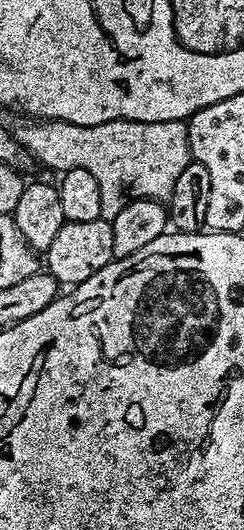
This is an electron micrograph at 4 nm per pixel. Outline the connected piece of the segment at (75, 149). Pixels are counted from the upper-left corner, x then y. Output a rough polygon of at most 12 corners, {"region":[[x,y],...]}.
{"region":[[186,120],[30,122],[41,167],[88,170],[102,219],[165,201],[192,162]]}

